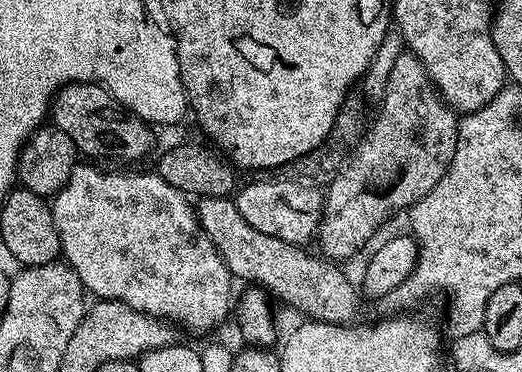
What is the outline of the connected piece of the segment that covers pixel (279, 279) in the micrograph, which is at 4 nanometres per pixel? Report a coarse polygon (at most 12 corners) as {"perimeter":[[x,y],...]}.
{"perimeter":[[232,196],[200,198],[234,278],[346,326],[357,293],[316,252],[255,231]]}

